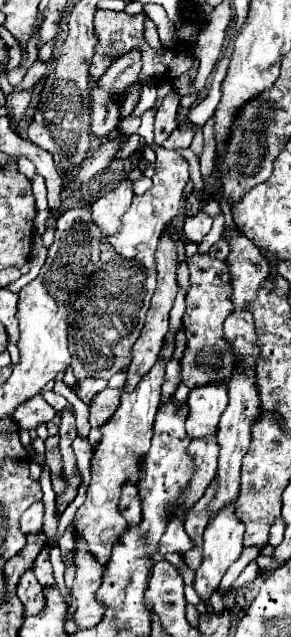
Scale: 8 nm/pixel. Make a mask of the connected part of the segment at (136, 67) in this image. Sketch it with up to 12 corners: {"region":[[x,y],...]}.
{"region":[[140,54],[118,56],[92,86],[98,138],[120,124],[120,106],[142,70]]}

